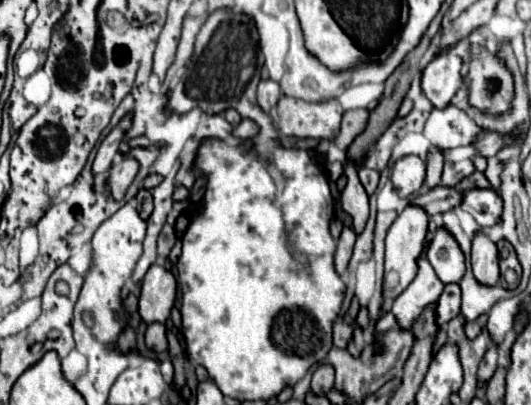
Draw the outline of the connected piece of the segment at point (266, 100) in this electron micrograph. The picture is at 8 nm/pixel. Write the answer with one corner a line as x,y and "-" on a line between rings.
266,79
258,85
258,105
262,107
264,113
270,113
272,107
276,107
278,99
282,97
282,89
276,81
272,79

